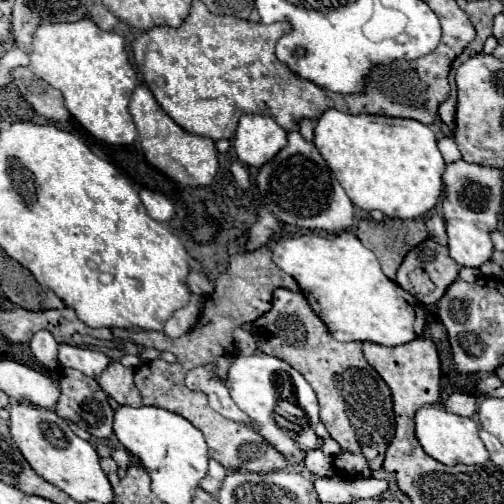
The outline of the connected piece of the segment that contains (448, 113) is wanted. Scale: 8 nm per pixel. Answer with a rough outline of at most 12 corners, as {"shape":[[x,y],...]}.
{"shape":[[446,100],[440,106],[440,118],[450,128],[454,138],[456,100]]}

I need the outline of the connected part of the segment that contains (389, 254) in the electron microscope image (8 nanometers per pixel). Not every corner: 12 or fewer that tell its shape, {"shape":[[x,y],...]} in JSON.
{"shape":[[360,220],[358,238],[394,280],[428,238],[422,220]]}

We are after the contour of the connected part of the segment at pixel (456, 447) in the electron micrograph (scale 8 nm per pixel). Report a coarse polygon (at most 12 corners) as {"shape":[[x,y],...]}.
{"shape":[[416,412],[416,440],[434,460],[486,464],[472,418]]}

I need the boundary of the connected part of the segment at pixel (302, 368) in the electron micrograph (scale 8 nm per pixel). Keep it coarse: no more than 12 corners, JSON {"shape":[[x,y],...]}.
{"shape":[[274,290],[258,350],[314,388],[320,422],[382,468],[386,382],[362,342],[338,342],[302,292]]}

